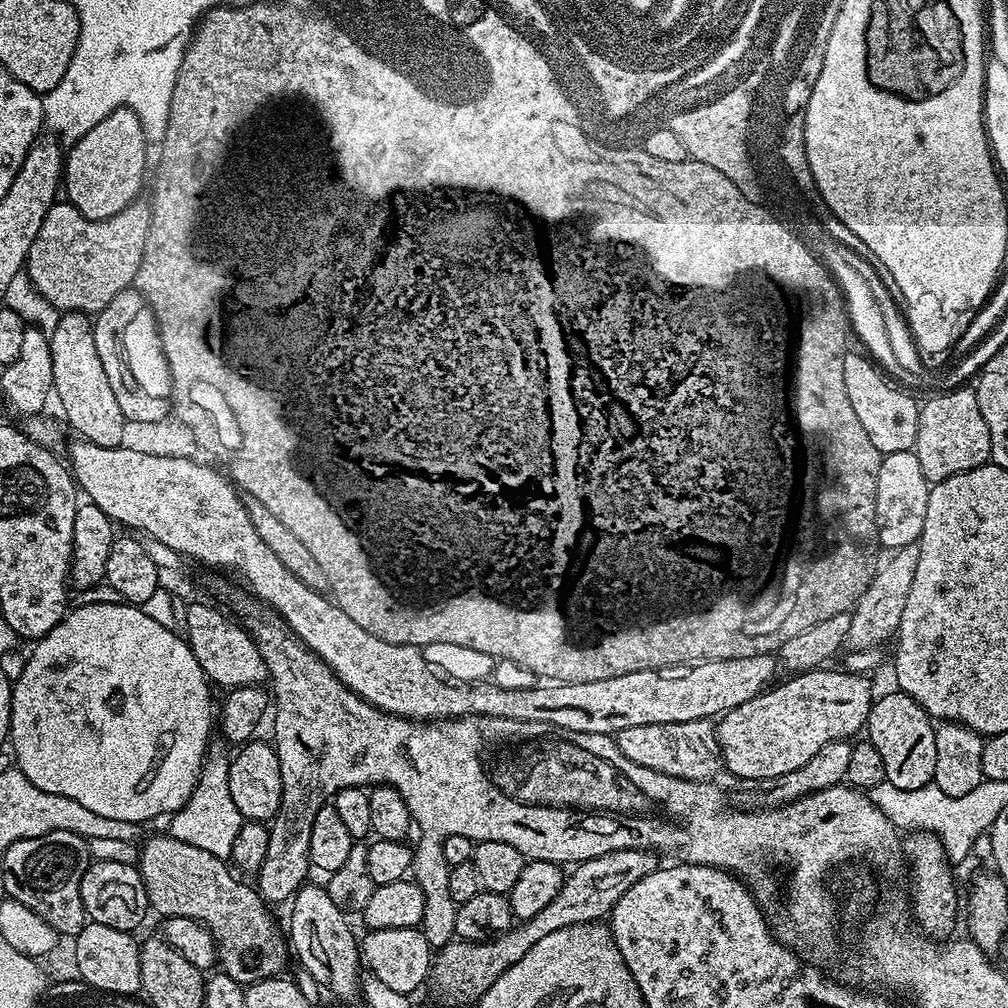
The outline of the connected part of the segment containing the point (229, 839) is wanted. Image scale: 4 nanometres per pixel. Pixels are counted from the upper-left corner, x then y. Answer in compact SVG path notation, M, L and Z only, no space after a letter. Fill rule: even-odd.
M224 737L211 739L205 752L204 765L192 791L190 800L173 813L167 828L169 835L179 841L188 842L200 850L209 850L210 854L222 861L227 861L233 852L234 841L244 823L243 816L230 797L229 766L232 748Z

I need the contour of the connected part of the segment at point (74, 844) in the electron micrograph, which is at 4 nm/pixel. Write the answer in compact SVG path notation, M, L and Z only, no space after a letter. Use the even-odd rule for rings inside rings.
M54 830L42 834L40 837L26 838L14 842L2 852L2 858L4 858L2 867L5 870L7 898L17 900L22 905L29 907L64 938L66 936L75 938L84 929L86 923L80 887L82 886L82 874L86 874L90 863L88 843L87 839L76 833L71 833L70 830Z

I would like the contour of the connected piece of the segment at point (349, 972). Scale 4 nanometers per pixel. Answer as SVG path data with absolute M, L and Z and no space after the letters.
M312 883L303 884L290 901L292 917L288 928L286 924L286 936L291 951L300 959L299 967L313 976L321 989L329 988L340 1000L357 999L362 979L358 936L352 933L349 917L331 901L326 888Z

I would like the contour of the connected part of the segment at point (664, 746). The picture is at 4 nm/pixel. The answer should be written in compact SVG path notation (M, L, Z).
M711 719L626 726L626 730L615 733L614 739L618 750L622 750L630 762L638 762L638 766L646 766L674 778L711 781L715 777L712 775L722 768L716 724Z

